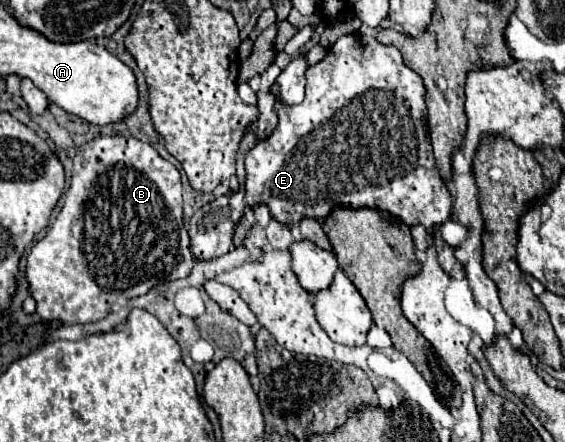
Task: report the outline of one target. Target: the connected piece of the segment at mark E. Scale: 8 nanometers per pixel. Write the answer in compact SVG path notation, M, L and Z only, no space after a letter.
M343 35L329 47L321 63L307 69L305 79L305 99L293 107L275 103L279 115L277 129L245 155L245 191L223 195L213 207L203 205L203 209L193 213L187 231L197 261L211 261L225 255L231 249L233 229L243 215L243 207L255 207L261 201L267 203L273 217L289 223L297 223L301 217L323 219L333 205L385 209L405 225L421 223L429 231L451 217L451 193L439 173L429 141L425 85L423 79L403 63L395 47L383 45L367 35Z

